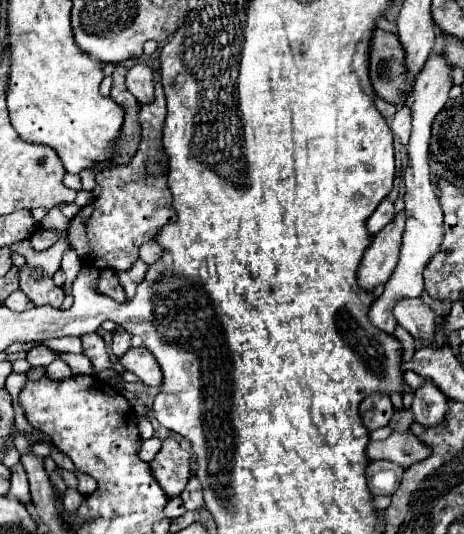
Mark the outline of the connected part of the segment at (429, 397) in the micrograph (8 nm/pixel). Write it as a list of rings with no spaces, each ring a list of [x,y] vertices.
[[[427,381],[421,389],[415,391],[411,405],[415,423],[423,427],[437,427],[445,421],[447,409],[447,397],[431,381]]]

